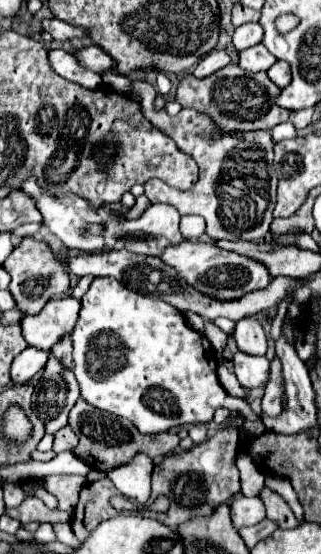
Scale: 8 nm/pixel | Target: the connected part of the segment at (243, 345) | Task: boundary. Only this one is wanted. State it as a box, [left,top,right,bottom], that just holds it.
[235,318,267,356]

